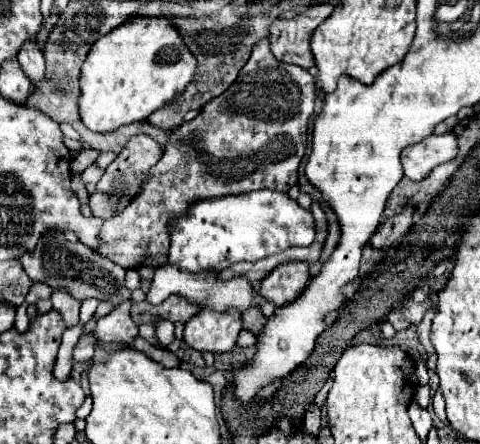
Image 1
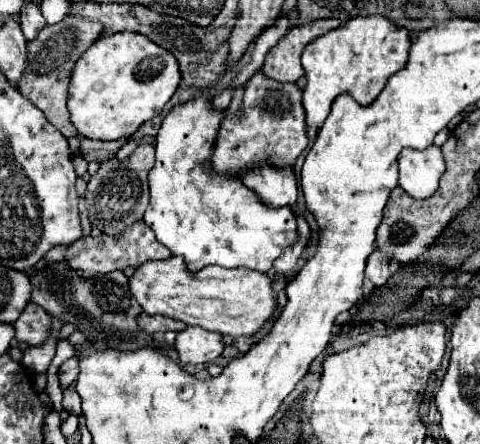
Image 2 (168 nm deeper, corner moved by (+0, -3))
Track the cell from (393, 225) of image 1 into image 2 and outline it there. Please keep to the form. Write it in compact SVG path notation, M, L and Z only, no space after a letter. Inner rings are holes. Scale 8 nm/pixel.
M378 249L368 257L366 277L374 287L382 287L390 277L390 261L382 253L378 253Z

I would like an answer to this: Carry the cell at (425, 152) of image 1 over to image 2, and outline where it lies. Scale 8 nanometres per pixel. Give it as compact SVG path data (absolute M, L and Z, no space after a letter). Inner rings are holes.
M438 147L424 151L402 149L398 155L398 185L414 199L428 199L436 189L446 165Z

